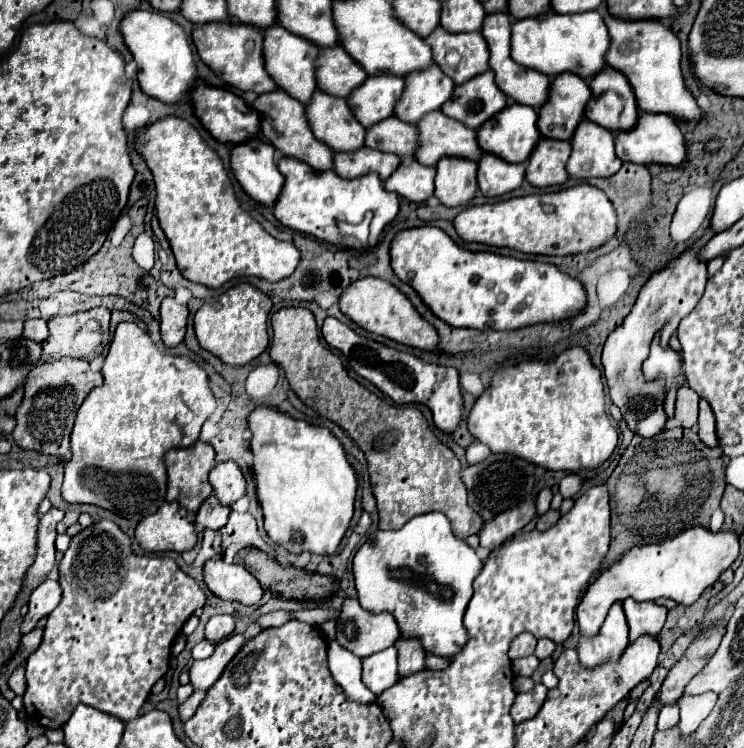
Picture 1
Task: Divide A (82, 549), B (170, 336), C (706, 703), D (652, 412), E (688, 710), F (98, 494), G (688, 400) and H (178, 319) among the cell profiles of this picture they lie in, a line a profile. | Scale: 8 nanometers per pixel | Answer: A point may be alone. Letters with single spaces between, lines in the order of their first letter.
A
B H
C E
D
F
G

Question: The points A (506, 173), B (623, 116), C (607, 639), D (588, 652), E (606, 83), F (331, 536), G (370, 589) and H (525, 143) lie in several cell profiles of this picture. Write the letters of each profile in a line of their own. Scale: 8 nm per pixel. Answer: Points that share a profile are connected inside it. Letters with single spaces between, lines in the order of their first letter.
A
B E
C D
F
G
H

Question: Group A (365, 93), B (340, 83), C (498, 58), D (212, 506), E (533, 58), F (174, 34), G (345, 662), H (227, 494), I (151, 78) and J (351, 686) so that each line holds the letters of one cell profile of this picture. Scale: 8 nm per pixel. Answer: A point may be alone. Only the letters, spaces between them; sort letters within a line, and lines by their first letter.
A
B
C
D
E
F I
G J
H

